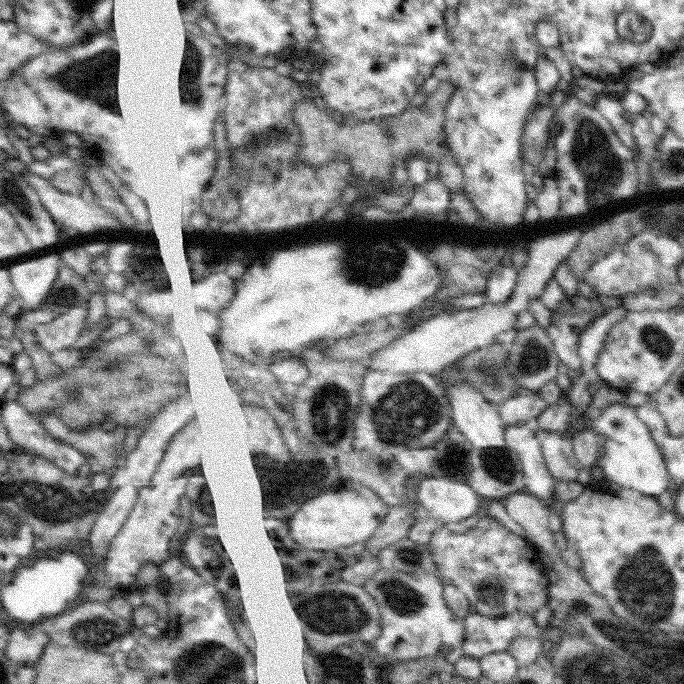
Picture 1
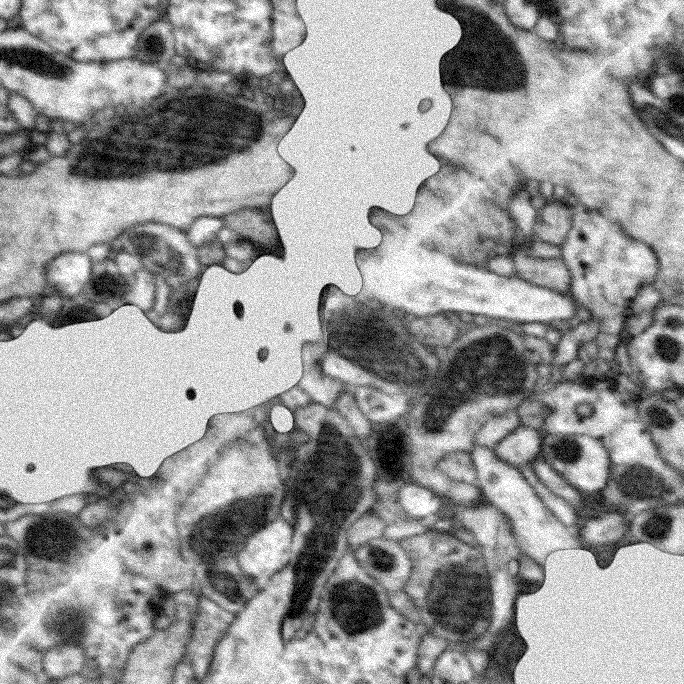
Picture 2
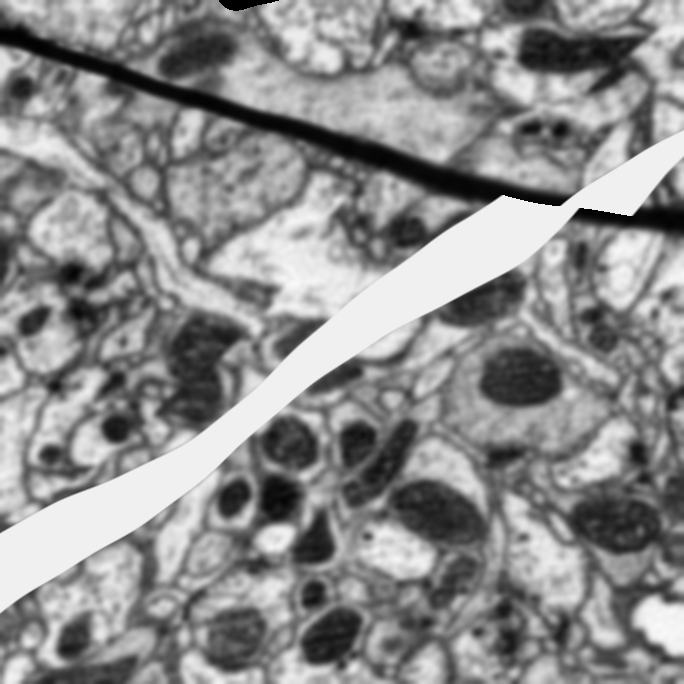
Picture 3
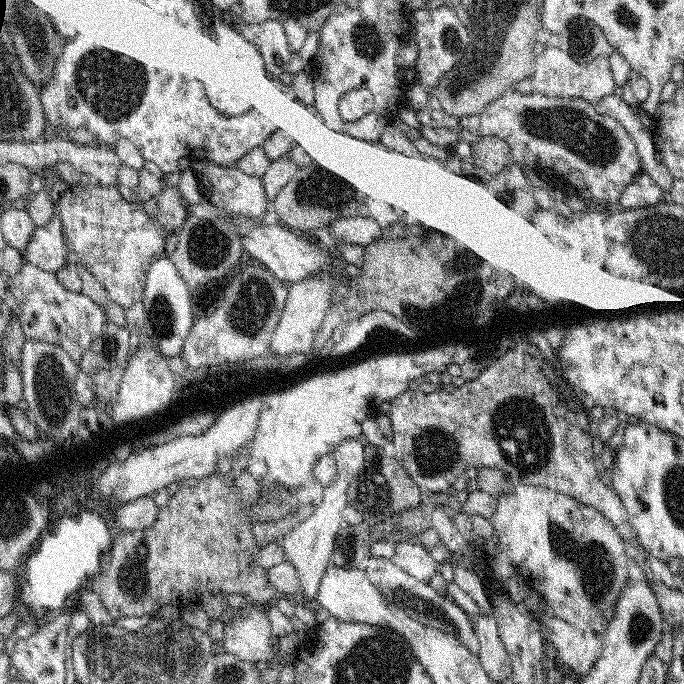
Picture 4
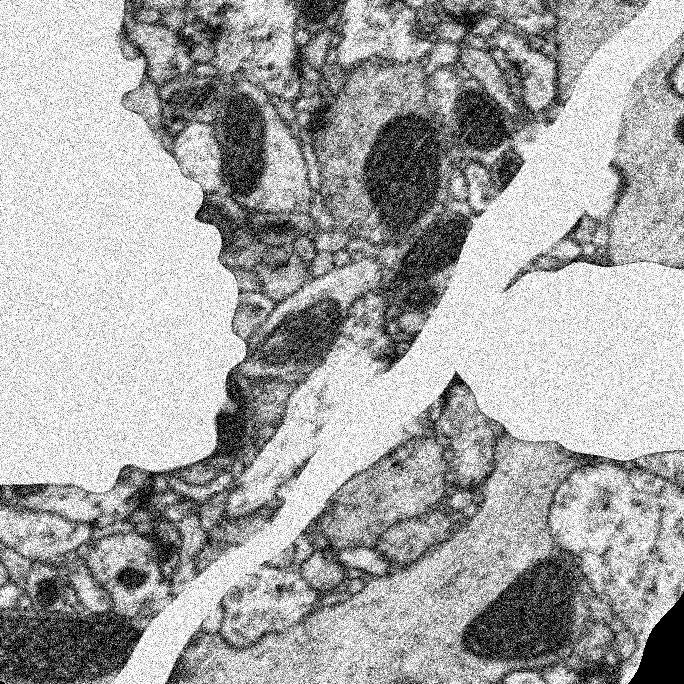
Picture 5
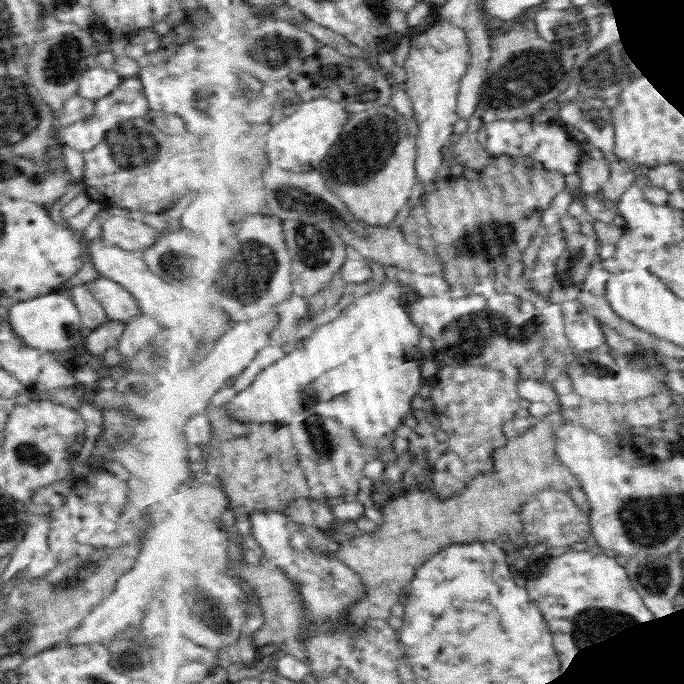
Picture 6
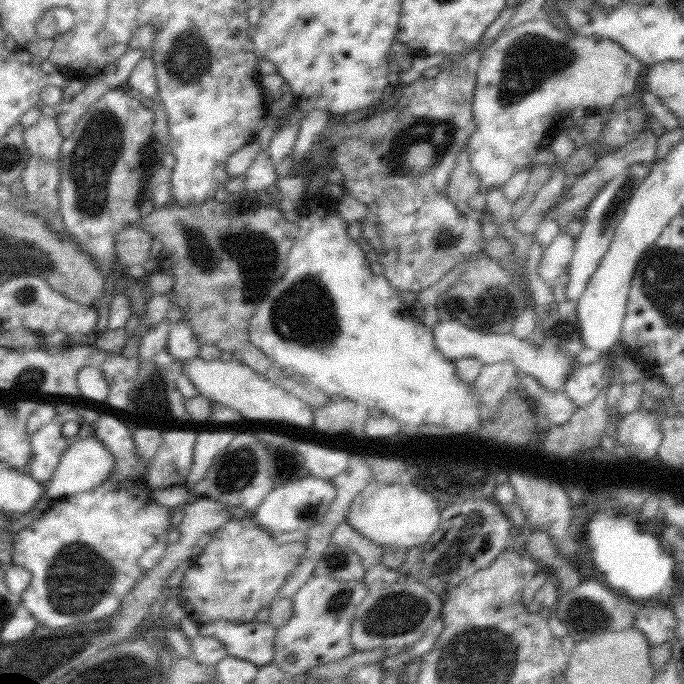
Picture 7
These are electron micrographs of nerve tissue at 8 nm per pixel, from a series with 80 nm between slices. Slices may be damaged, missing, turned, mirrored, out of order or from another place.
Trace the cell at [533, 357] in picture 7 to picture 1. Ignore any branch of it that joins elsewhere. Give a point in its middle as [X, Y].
[213, 292]

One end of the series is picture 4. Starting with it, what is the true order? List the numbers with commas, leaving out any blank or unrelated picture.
4, 7, 1, 6, 3, 5, 2

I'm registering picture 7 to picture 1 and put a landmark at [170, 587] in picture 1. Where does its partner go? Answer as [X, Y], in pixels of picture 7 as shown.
[519, 570]

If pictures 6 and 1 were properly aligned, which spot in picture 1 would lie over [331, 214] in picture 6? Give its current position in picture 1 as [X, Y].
[298, 435]

